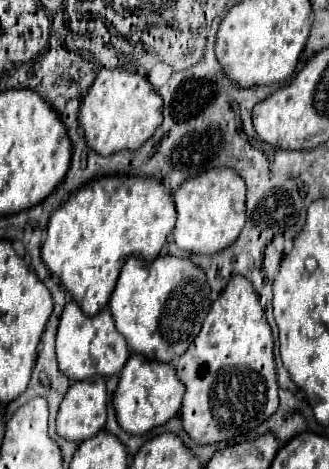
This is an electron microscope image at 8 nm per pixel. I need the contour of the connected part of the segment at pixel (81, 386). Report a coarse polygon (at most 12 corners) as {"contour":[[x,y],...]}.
{"contour":[[104,378],[74,382],[58,434],[84,442],[104,430]]}

